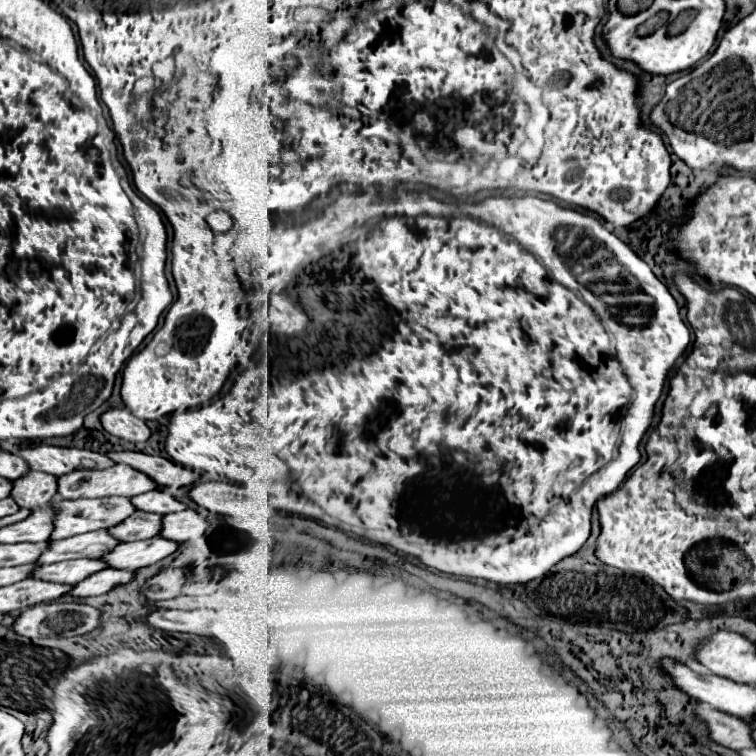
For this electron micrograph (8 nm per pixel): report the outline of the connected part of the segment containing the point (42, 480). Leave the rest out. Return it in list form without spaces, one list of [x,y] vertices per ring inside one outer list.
[[[30,470],[26,476],[14,480],[10,496],[16,500],[20,508],[36,510],[50,504],[52,498],[56,496],[56,490],[58,490],[58,478],[46,472]]]

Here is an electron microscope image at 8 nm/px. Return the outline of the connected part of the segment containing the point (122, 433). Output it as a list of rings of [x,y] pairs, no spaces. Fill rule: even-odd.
[[[112,408],[100,416],[102,426],[106,432],[110,432],[116,438],[122,438],[126,442],[146,442],[150,438],[150,428],[146,422],[138,420],[130,410],[126,408]]]

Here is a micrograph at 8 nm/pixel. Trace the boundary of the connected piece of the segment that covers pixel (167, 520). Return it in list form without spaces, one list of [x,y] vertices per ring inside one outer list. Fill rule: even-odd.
[[[184,510],[164,516],[160,536],[174,542],[186,542],[192,536],[204,534],[206,528],[208,528],[208,520],[202,514],[198,514],[196,510]]]

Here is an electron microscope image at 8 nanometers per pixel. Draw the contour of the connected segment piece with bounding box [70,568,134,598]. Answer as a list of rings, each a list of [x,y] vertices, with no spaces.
[[[106,568],[106,570],[100,570],[98,574],[94,574],[92,578],[86,578],[82,584],[76,584],[70,594],[82,596],[82,598],[108,594],[112,588],[126,584],[126,582],[132,582],[132,580],[134,580],[134,572],[118,570],[118,568]]]

